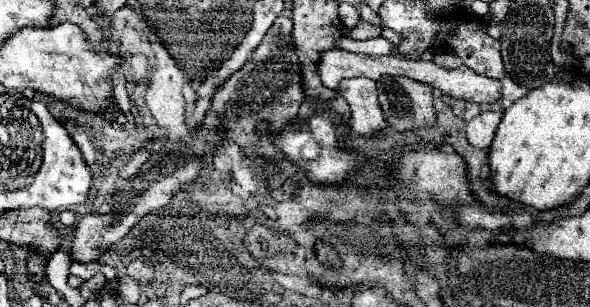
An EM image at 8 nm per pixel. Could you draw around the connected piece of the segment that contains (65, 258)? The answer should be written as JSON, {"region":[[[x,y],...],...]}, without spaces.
{"region":[[[57,250],[49,258],[45,270],[47,270],[49,284],[53,288],[57,288],[57,290],[65,290],[67,288],[67,274],[69,274],[71,264],[73,264],[73,258],[71,258],[71,254],[67,250]]]}

